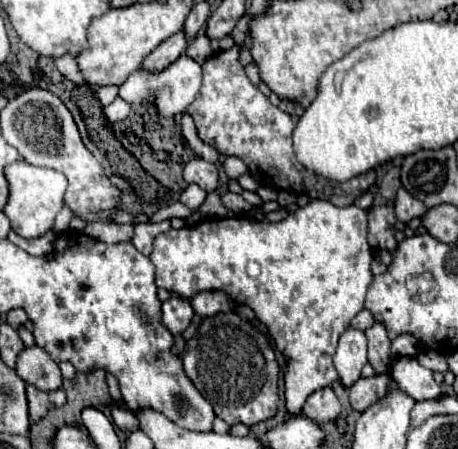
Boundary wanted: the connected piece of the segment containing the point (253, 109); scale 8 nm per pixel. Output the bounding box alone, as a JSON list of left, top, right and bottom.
[187,44,375,206]

